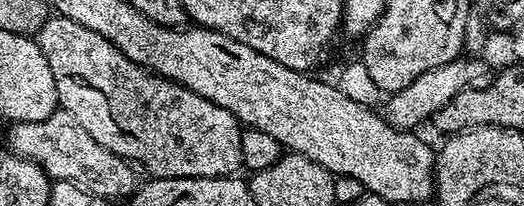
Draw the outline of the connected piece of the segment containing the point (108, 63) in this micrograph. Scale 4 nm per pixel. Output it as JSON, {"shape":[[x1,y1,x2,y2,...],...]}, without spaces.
{"shape":[[59,16,45,17,44,22,40,25,38,33,35,35,35,42,40,46,45,54,46,62,50,66,52,73,63,74,80,74,80,78,84,82,90,84,96,91,102,92,102,96,107,101,107,107,110,108,110,115,113,116,113,123,118,124,121,131,128,132,128,140,134,143,138,151,139,161,144,161,144,166,153,174,156,180,162,178,226,178,235,175,241,169,240,165,240,131,241,123,236,121,236,118,230,111,221,106,214,105,213,102,207,102,202,96,198,96,193,90,188,90,184,86,177,86,175,82,169,82,147,70,142,66,130,61,129,58,120,51,114,44,110,44,102,36,98,36,94,32,90,32,86,28,82,28,82,24,74,24,74,20,62,18]]}

